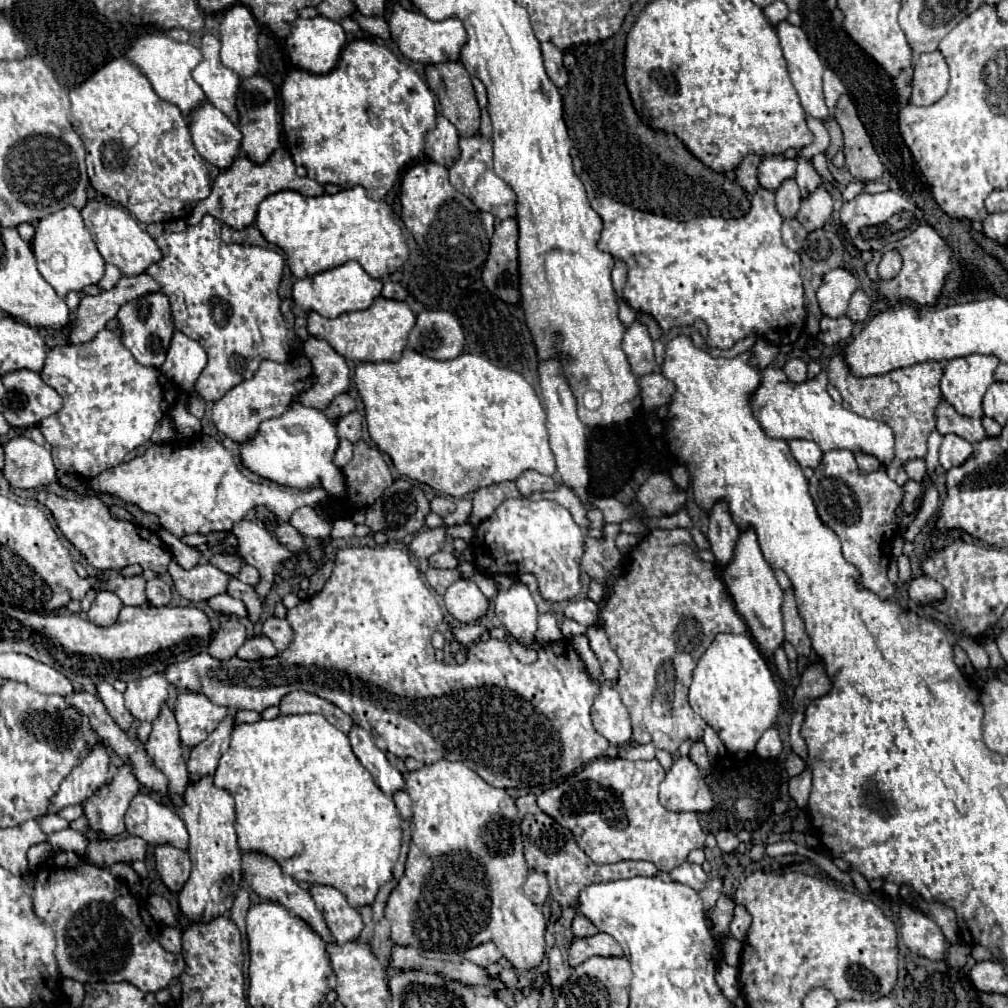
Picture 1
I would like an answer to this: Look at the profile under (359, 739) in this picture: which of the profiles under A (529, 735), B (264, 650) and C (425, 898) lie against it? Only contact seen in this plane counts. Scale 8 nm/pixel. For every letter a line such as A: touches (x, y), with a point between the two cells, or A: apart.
A: touches (373, 739)
B: apart
C: touches (404, 783)

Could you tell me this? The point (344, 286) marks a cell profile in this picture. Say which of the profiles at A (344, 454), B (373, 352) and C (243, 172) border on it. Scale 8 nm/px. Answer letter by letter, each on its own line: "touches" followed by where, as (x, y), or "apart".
A: apart
B: touches (343, 313)
C: apart

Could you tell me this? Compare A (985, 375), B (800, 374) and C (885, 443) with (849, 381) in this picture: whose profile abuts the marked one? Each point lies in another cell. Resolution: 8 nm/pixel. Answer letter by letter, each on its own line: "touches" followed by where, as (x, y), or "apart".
A: touches (940, 379)
B: apart
C: touches (878, 421)

